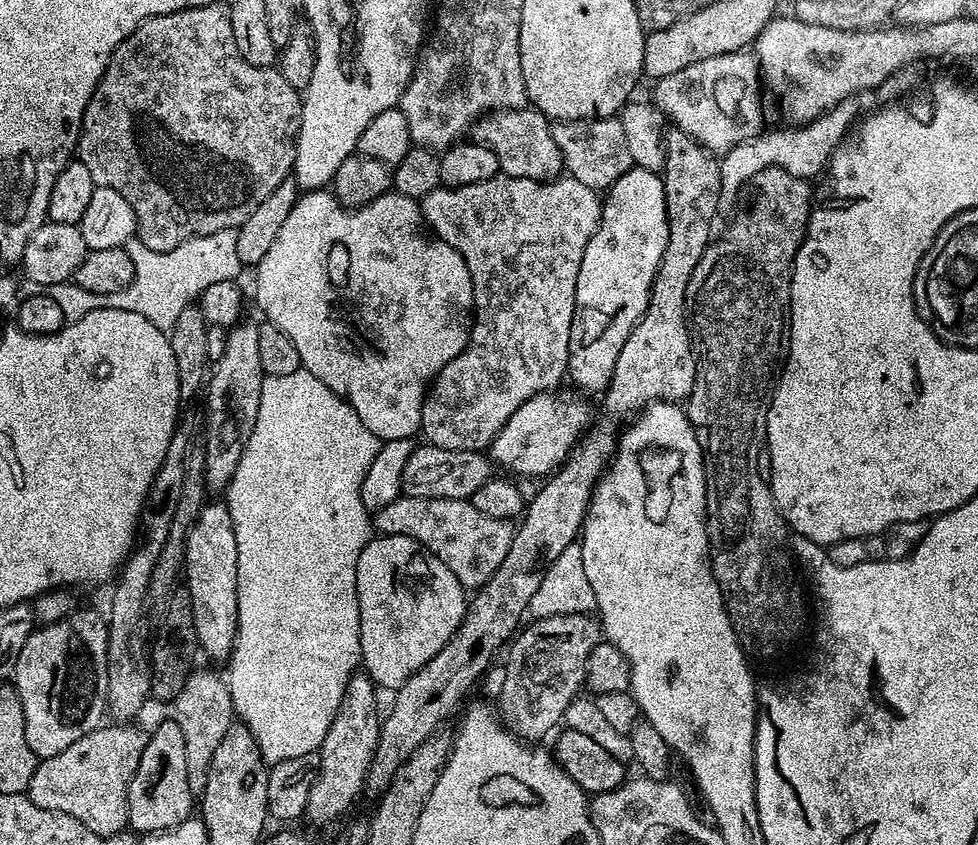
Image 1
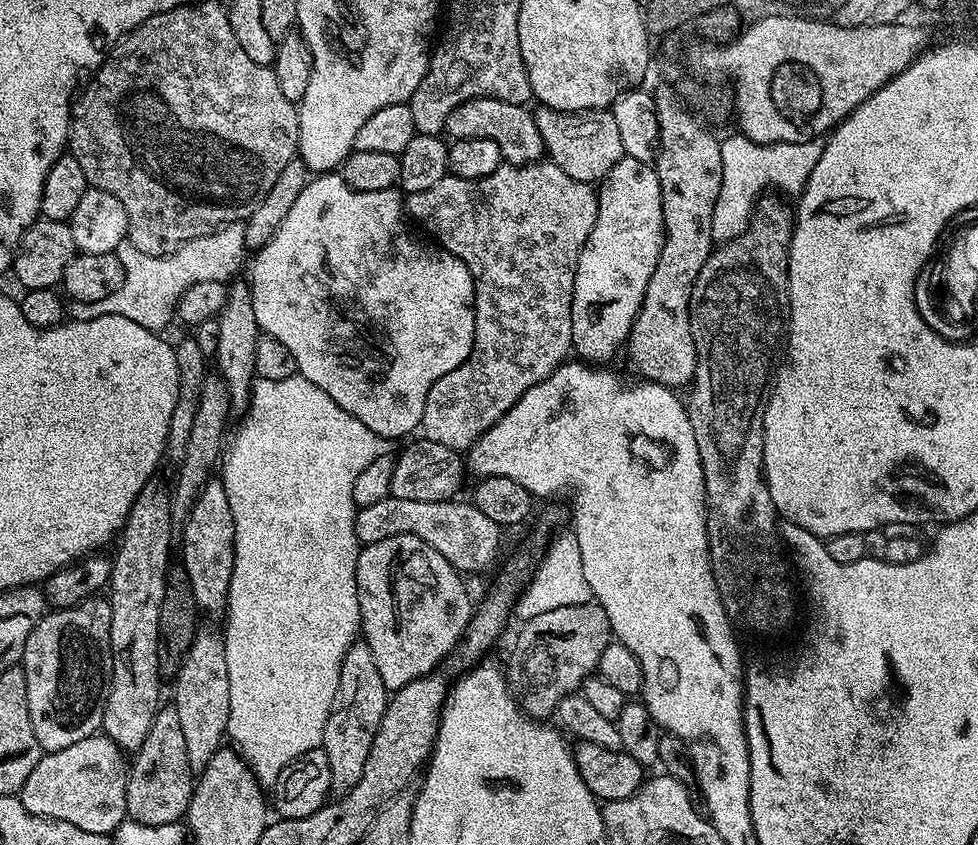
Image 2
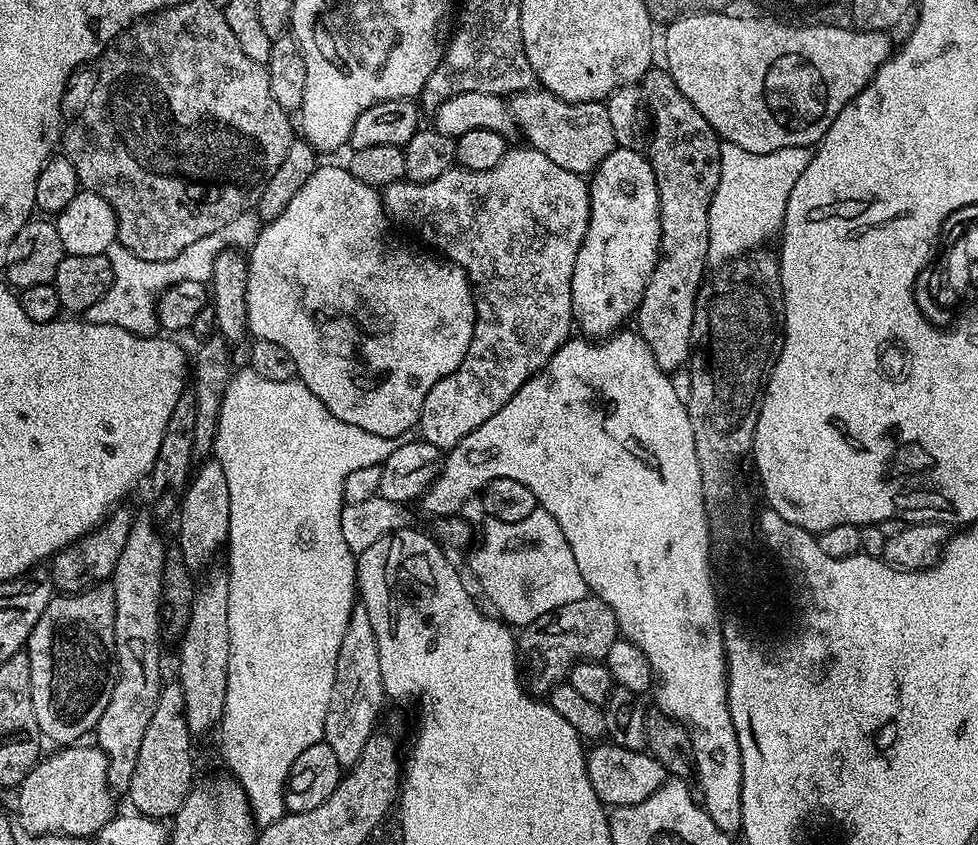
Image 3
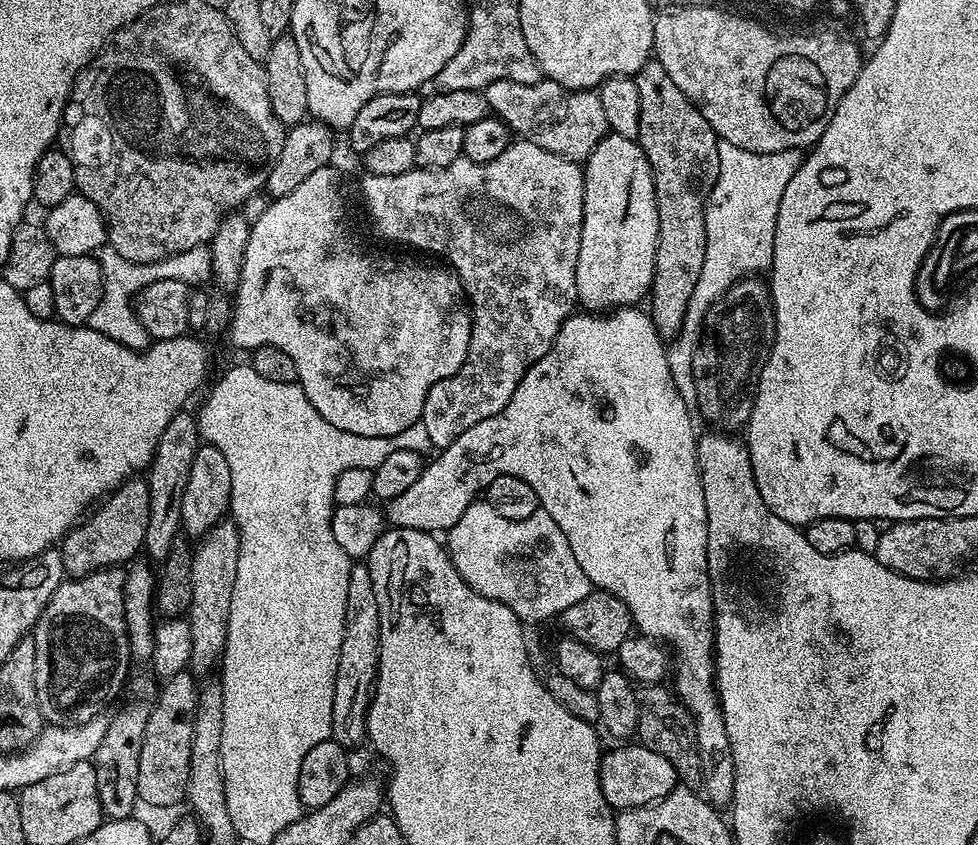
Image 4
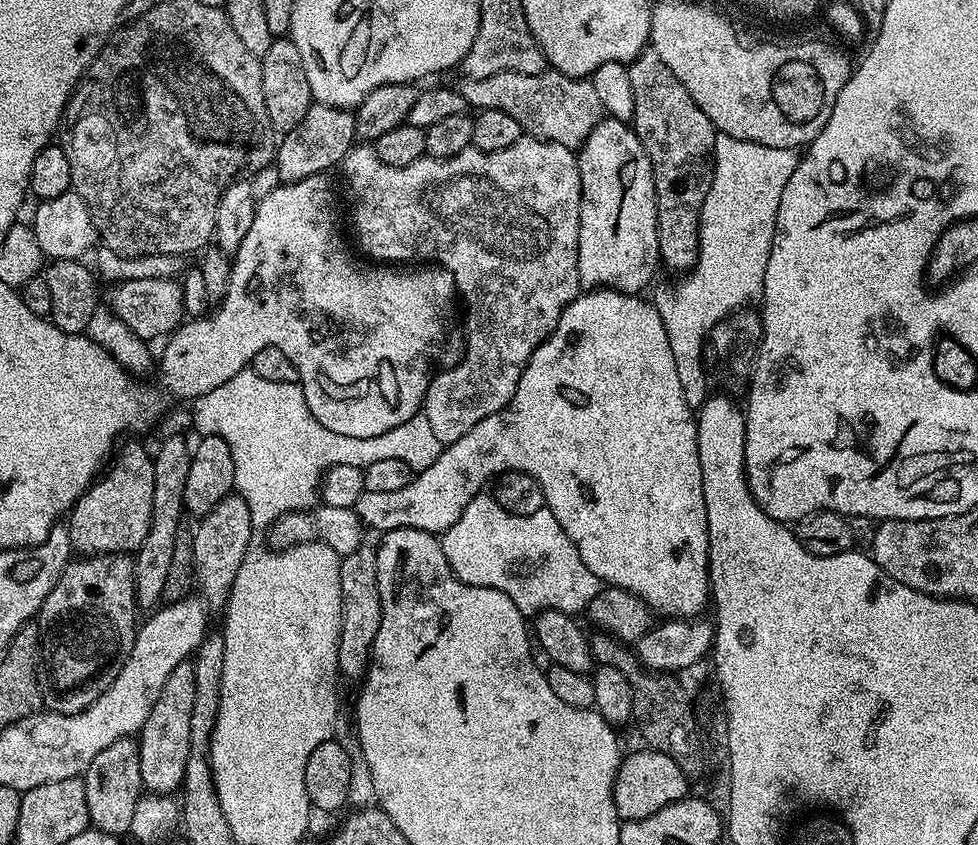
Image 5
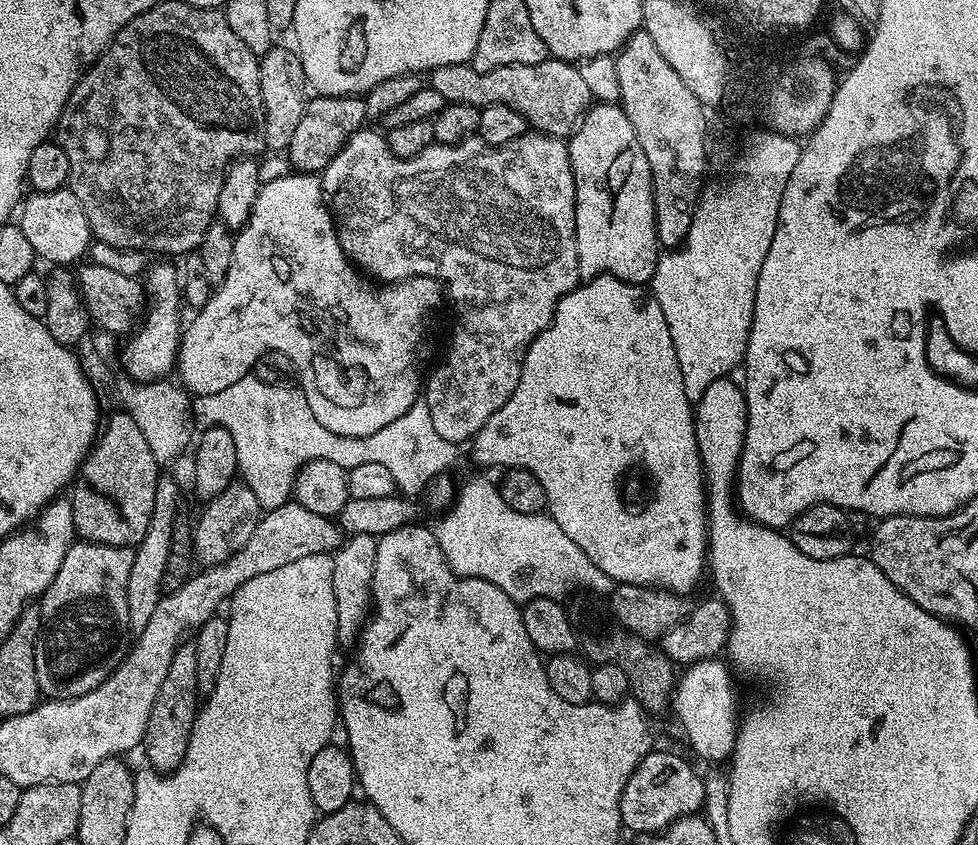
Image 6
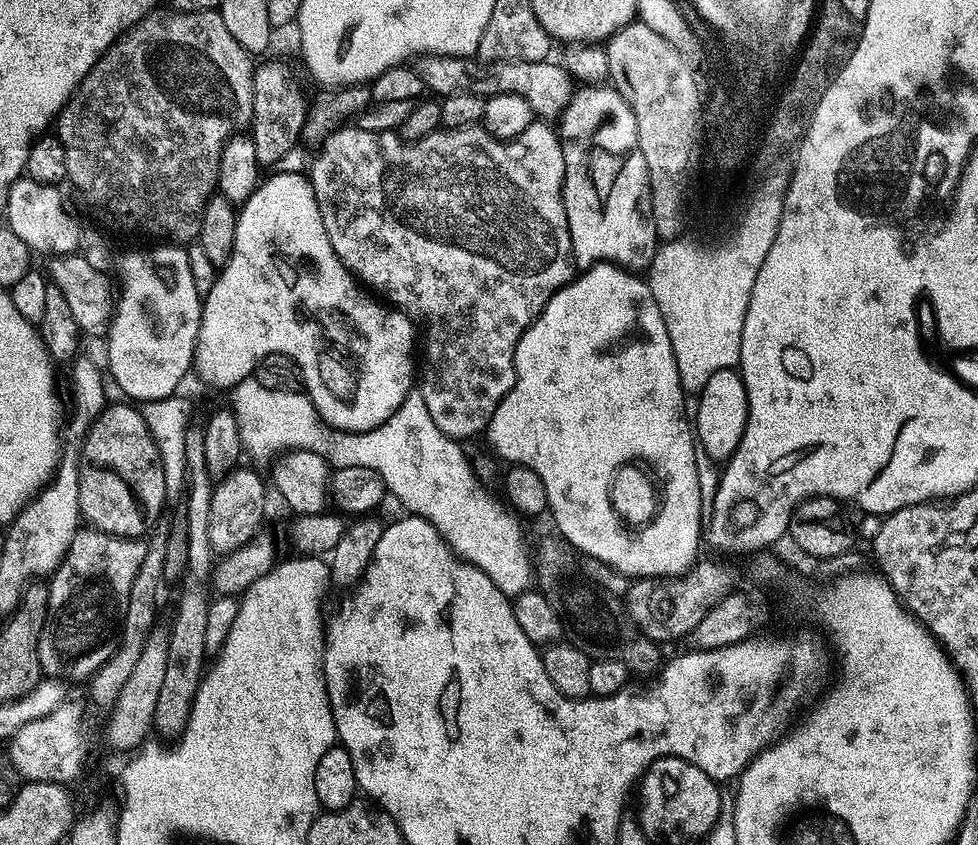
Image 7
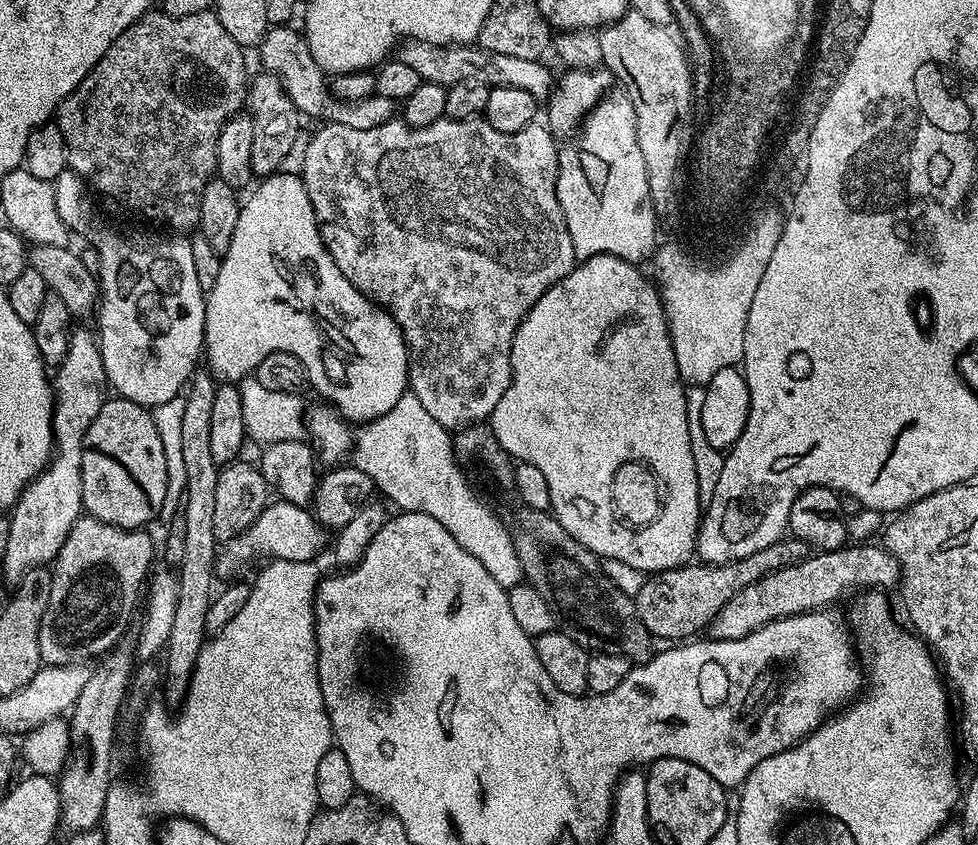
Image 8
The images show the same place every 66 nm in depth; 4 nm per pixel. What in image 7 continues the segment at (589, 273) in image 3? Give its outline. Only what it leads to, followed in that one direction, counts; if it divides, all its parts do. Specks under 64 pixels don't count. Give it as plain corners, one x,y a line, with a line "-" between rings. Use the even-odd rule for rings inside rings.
584,86
573,95
568,107
565,108
563,116
558,120
558,135
562,146
562,158
564,159
564,205
566,206
566,222
570,226
570,242
572,243
572,259
575,267
580,270
587,270
594,264
607,262
615,264
617,268
629,270
647,270
651,266
651,260
655,256
658,247
656,227
651,215
646,210
651,209
650,182
646,170
646,158
642,158
638,146
638,126
634,122
634,114
630,106
611,86

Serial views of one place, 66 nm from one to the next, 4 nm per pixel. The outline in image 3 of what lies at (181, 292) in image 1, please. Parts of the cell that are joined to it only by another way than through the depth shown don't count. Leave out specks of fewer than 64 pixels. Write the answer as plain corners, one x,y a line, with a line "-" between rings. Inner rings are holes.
255,210
243,212
238,218
231,219
221,230
200,238
193,245
172,259
162,262
149,262
130,253
120,243
111,244
106,253
112,266
112,284
107,294
90,310
82,314
82,318
92,325
116,325
130,330
136,335
153,336
159,331
157,300
167,290
184,280
209,283
214,270
214,260
227,247
251,248
257,240
257,234
262,227
262,221

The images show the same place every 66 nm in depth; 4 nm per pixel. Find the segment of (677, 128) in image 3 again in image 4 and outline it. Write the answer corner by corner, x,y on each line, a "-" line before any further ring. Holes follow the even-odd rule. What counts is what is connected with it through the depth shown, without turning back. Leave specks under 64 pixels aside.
648,60
634,77
638,86
638,99
642,106
642,118
638,126
638,143
652,167
652,181
658,210
658,246
654,262
654,278
650,301
650,315
662,338
675,338
683,330
687,307
698,278
702,275
706,259
706,208
711,191
719,174
719,144
716,131
702,118
699,110
678,90
678,86
666,74
662,62

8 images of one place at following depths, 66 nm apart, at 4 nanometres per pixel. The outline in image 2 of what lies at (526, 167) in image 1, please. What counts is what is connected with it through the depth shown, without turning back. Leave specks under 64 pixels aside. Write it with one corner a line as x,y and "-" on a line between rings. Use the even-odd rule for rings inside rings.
483,96
462,102
448,115
443,131
452,140
490,138
490,142
502,150
505,161
510,164
535,164
545,155
542,134
538,134
535,115
523,104
511,104
498,98

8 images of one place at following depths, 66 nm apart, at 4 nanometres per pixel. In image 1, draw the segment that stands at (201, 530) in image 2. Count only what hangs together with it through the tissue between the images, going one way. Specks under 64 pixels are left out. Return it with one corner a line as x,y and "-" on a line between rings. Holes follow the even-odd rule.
205,503
193,528
189,530
185,544
183,583
188,583
186,594
194,610
194,634
199,651
212,660
227,661
232,654
238,630
238,542
234,539
234,522
230,518
227,503

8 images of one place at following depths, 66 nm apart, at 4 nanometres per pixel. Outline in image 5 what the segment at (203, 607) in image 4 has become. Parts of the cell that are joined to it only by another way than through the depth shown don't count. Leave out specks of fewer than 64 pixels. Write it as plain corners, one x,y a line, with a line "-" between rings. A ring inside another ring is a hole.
239,494
222,498
214,510
203,513
195,525
194,558
192,570
195,583
198,585
199,595
209,609
223,609
228,603
228,595
232,593
232,583
242,566
242,562
249,555
248,547
252,544
254,529
250,518
250,506

